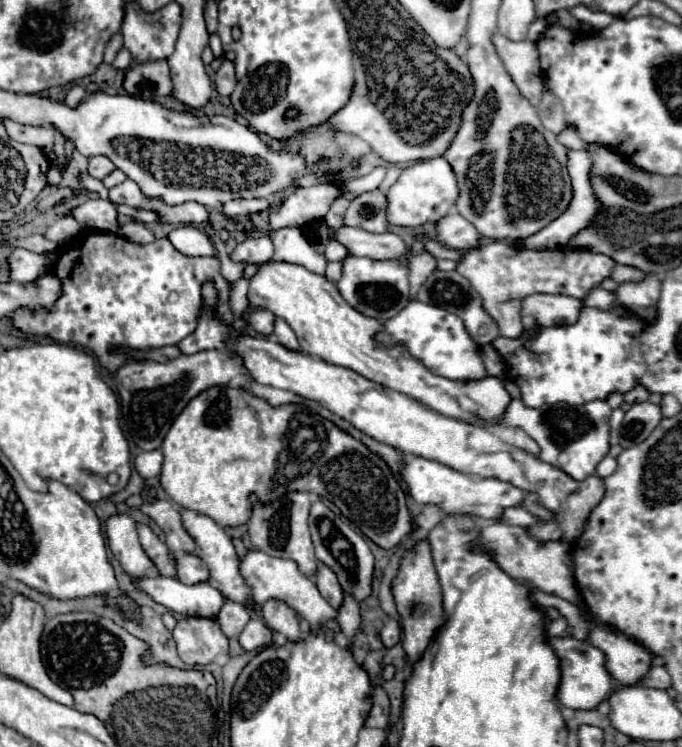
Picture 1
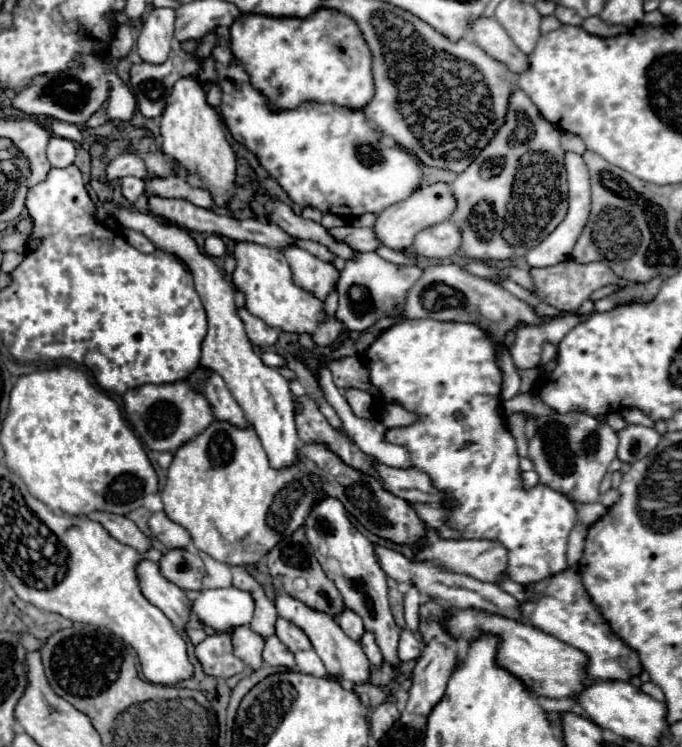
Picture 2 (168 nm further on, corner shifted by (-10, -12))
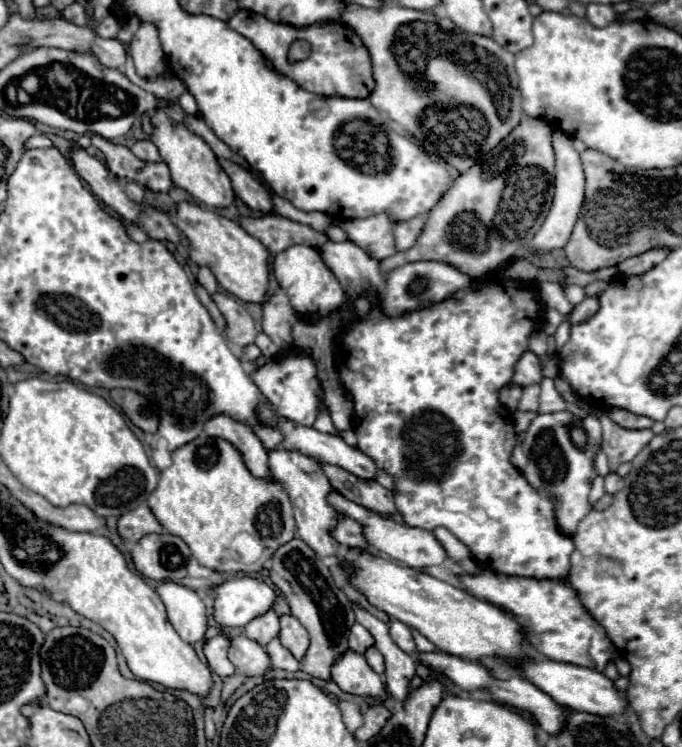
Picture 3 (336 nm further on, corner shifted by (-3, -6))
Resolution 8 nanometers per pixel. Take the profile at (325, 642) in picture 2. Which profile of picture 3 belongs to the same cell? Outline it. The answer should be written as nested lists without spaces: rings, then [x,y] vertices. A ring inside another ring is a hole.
[[[346,650],[336,662],[332,664],[332,680],[350,694],[358,696],[374,696],[378,700],[384,698],[384,684],[382,678],[366,664],[362,654],[354,650]]]

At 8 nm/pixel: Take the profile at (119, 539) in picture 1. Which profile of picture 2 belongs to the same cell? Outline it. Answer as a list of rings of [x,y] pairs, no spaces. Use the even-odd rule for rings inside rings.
[[[139,562],[139,578],[143,596],[155,604],[163,614],[179,628],[185,630],[191,616],[191,600],[185,596],[185,590],[165,580],[159,572],[157,562]]]

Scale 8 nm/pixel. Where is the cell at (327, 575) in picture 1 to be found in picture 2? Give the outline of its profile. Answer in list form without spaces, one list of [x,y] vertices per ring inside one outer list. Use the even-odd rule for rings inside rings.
[[[343,610],[343,616],[339,616],[337,624],[341,626],[341,630],[355,642],[361,640],[361,636],[365,634],[365,628],[363,628],[363,620],[359,620],[359,616],[355,616],[355,612],[351,610]]]

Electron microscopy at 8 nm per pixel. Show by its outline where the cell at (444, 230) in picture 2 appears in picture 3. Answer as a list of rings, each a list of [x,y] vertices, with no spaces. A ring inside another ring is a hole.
[[[420,214],[408,222],[398,222],[394,226],[394,238],[396,238],[396,250],[408,250],[408,246],[416,244],[416,238],[420,236],[420,230],[424,228],[424,222],[428,220],[426,214]]]

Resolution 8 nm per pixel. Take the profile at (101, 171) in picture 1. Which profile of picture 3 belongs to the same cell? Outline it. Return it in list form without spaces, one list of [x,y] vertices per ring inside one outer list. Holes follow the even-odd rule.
[[[142,140],[142,142],[136,142],[132,148],[132,154],[140,160],[146,160],[146,162],[160,162],[160,154],[156,150],[156,146],[150,142],[150,140]]]

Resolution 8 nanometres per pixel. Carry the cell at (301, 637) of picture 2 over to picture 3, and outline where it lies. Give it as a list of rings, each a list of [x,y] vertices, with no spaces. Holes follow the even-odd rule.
[[[280,616],[280,642],[294,654],[296,660],[302,660],[308,650],[308,632],[294,616]]]

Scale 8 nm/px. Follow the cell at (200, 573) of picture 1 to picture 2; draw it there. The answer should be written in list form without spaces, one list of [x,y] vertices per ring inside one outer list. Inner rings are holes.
[[[173,548],[167,550],[159,560],[159,572],[183,590],[201,590],[201,578],[205,576],[205,566],[199,554]]]

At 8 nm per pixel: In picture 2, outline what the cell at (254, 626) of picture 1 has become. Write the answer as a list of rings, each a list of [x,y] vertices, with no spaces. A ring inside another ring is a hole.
[[[269,636],[265,640],[265,650],[263,650],[263,660],[271,666],[285,666],[289,670],[295,668],[295,658],[293,654],[287,650],[287,646],[277,638],[277,636]]]

